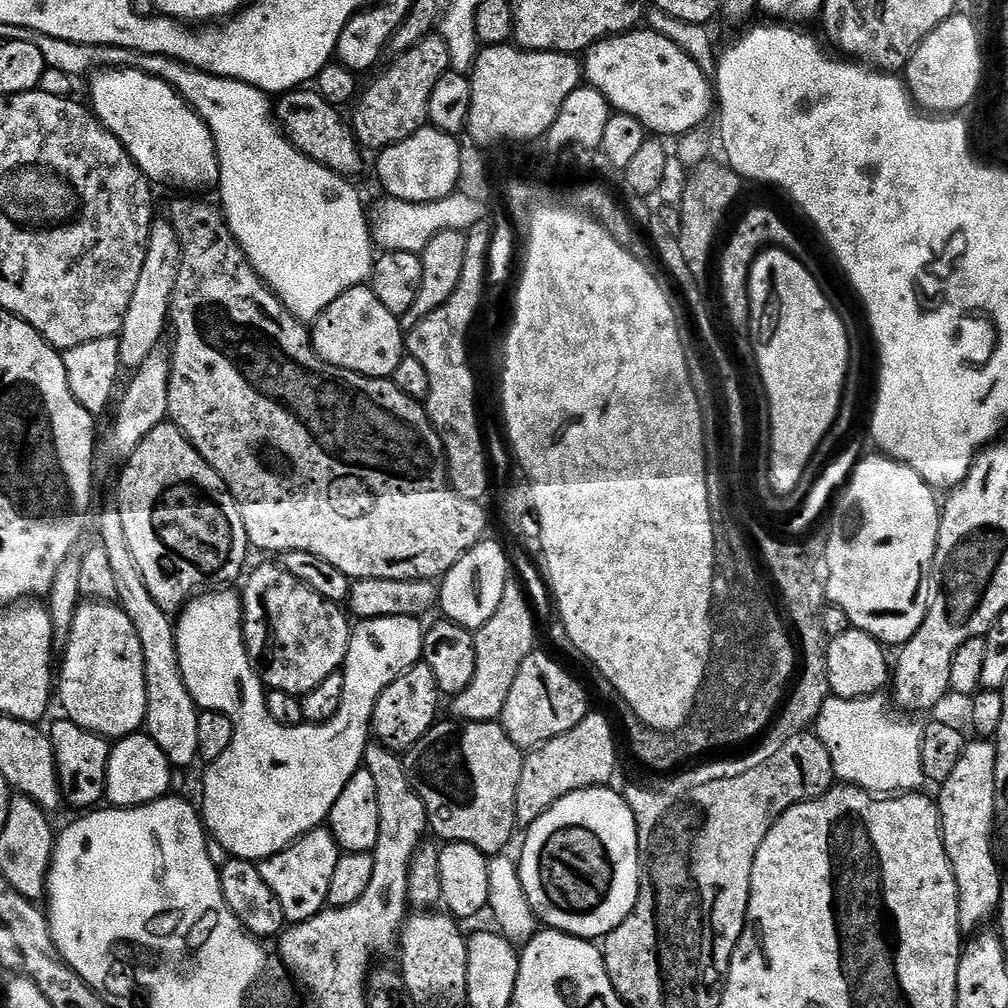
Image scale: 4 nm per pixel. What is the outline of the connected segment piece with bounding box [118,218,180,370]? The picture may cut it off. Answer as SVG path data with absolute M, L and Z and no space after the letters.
M160 218L153 223L146 250L146 262L142 266L142 274L138 278L138 286L134 286L134 298L130 298L130 310L126 310L124 325L118 337L120 341L120 363L125 369L135 370L152 351L161 344L160 338L170 324L170 307L172 304L172 291L176 285L176 275L180 273L180 244L177 242L176 231L167 219Z

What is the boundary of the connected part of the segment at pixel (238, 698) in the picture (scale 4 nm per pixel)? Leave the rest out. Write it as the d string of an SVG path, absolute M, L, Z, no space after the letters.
M217 590L205 592L189 600L184 605L174 624L176 629L176 645L178 646L178 662L180 663L179 679L188 687L189 694L191 694L197 708L205 712L221 712L226 714L226 718L230 718L230 722L234 722L234 742L230 742L230 750L226 750L226 754L222 754L222 758L213 760L207 765L208 773L204 776L204 808L202 804L202 819L205 829L210 833L211 839L215 843L217 840L228 851L227 855L229 857L253 862L262 861L268 856L278 854L283 848L289 848L292 843L306 835L307 832L312 832L327 821L328 816L332 813L334 802L338 802L338 794L342 794L342 790L346 790L346 782L350 782L352 775L364 763L364 752L368 749L370 743L372 715L374 714L374 706L378 702L378 698L386 691L389 684L396 681L403 672L409 672L414 665L421 663L424 654L424 634L426 628L425 625L422 626L420 624L423 623L414 616L407 616L406 618L374 618L373 620L359 621L352 629L352 637L348 643L348 653L344 659L342 672L344 675L344 685L347 686L348 692L342 692L342 706L338 710L338 714L334 714L334 718L330 718L325 724L305 722L293 728L287 728L278 722L274 722L274 718L270 718L268 697L264 683L262 683L258 678L258 674L252 669L252 663L244 645L244 618L242 615L241 597L237 593L235 596L232 590Z

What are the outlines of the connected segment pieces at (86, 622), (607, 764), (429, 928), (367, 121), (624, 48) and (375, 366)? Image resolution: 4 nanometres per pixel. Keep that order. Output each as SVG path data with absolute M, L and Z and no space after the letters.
M84 602L76 609L73 618L73 625L70 626L69 638L67 644L63 646L64 661L58 664L58 704L64 707L63 715L72 720L78 726L90 730L94 734L107 738L115 742L123 740L126 736L135 736L145 727L147 718L147 686L150 683L149 673L144 670L144 659L142 658L142 642L138 642L138 634L134 630L134 622L126 618L124 609L116 602Z
M596 710L589 711L586 718L582 718L582 722L578 722L578 726L574 726L574 730L570 730L566 734L562 734L558 738L550 738L550 742L541 744L539 748L531 749L524 757L524 765L522 766L522 778L518 778L518 794L516 795L516 823L520 826L530 826L542 814L546 814L546 810L550 810L559 800L566 798L572 792L577 792L583 788L594 788L597 786L608 786L613 782L612 775L616 772L616 736L612 733L612 724Z
M416 910L405 919L398 941L398 972L417 1005L436 1004L439 1000L444 1004L463 1005L467 1001L468 936L459 927L463 928L456 917L444 910Z
M439 34L425 36L395 59L377 80L369 82L368 89L365 92L363 89L354 101L350 131L361 149L389 148L425 127L428 124L430 93L438 83L438 78L450 71L450 50L446 50L446 42Z
M651 30L624 32L621 36L609 36L596 41L583 57L582 76L607 98L616 112L638 118L638 122L642 122L649 133L660 138L679 138L687 132L697 131L701 127L700 123L707 118L708 111L714 108L714 92L706 73L679 46L670 42L670 38L659 36Z
M368 286L346 290L334 302L330 302L324 313L316 317L310 331L314 350L326 363L375 380L391 378L394 370L398 370L398 362L402 362L406 354L405 329L401 328L398 317L390 314L390 310L386 310L386 306L378 302L378 298Z

